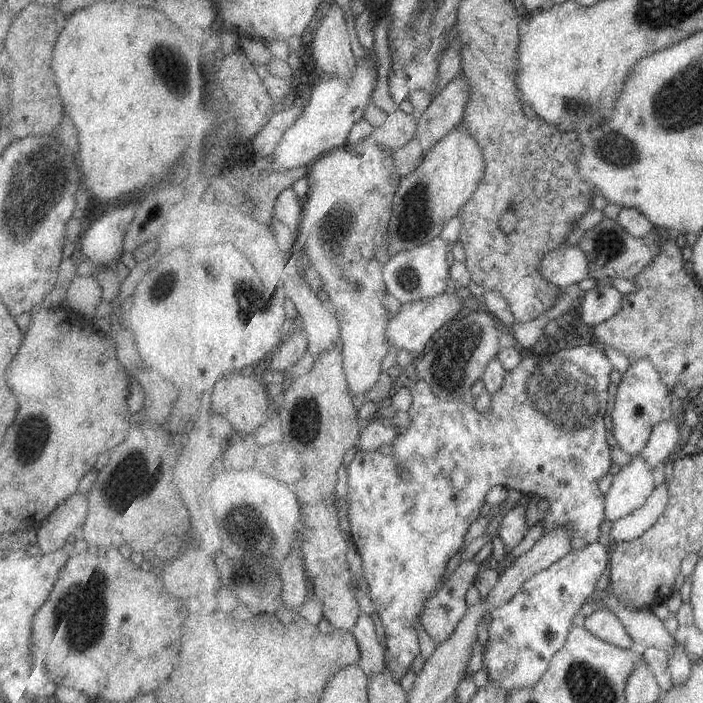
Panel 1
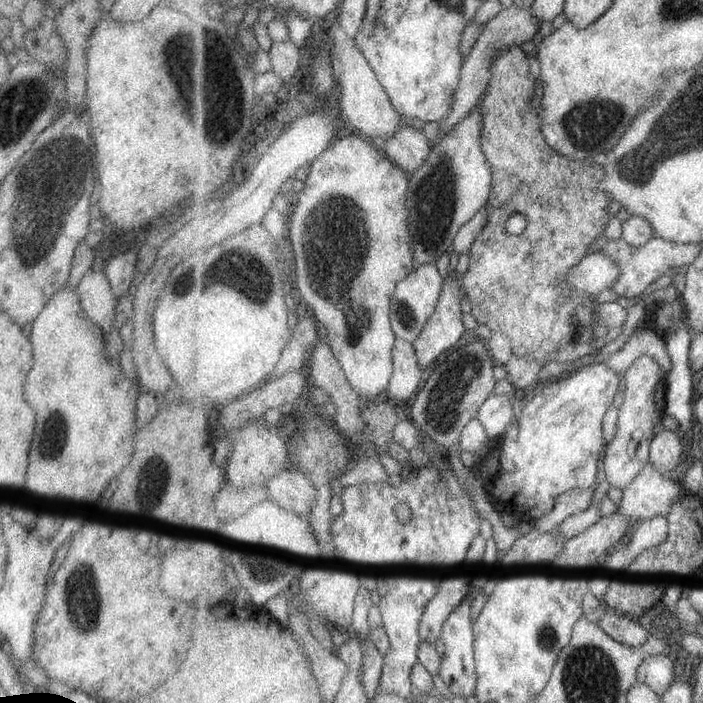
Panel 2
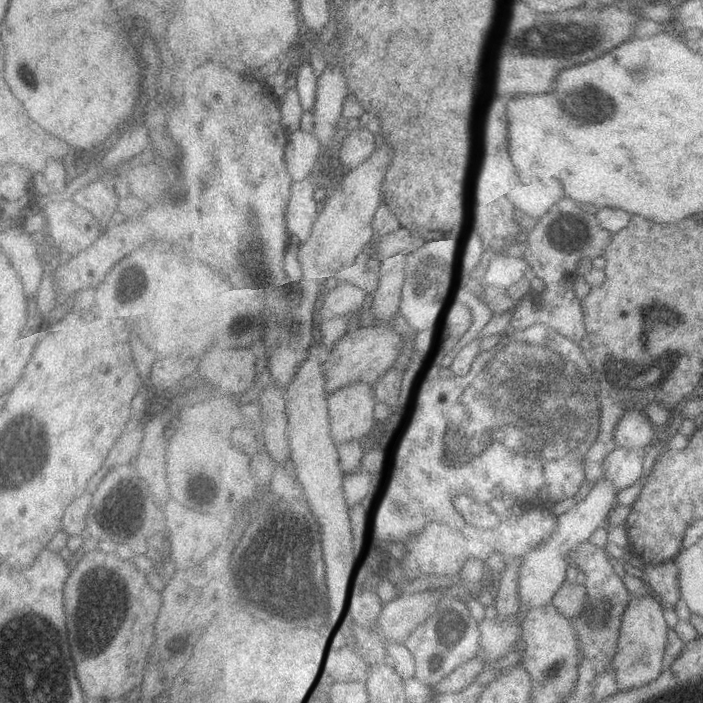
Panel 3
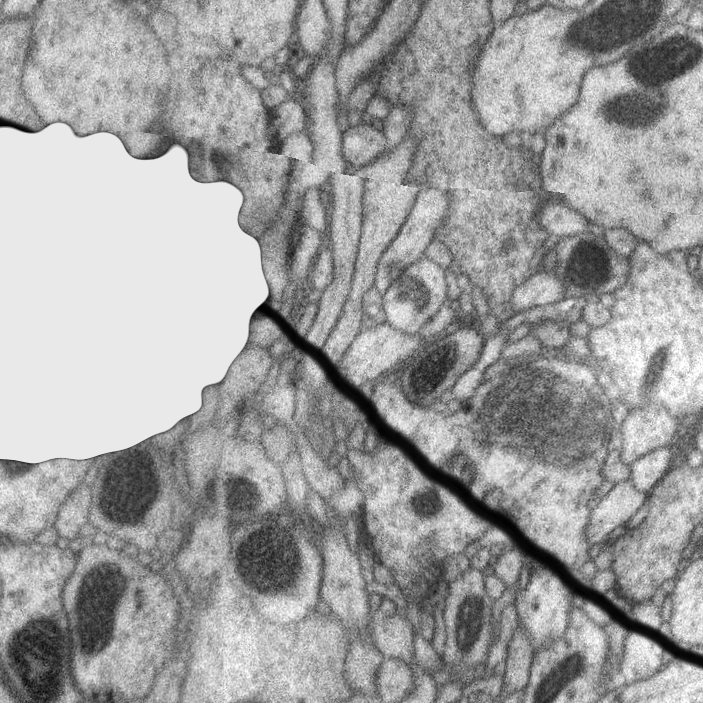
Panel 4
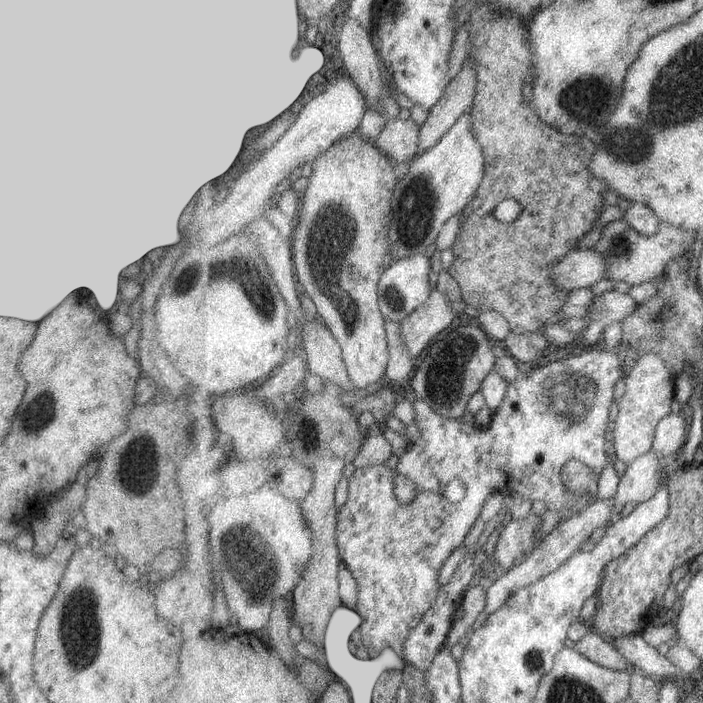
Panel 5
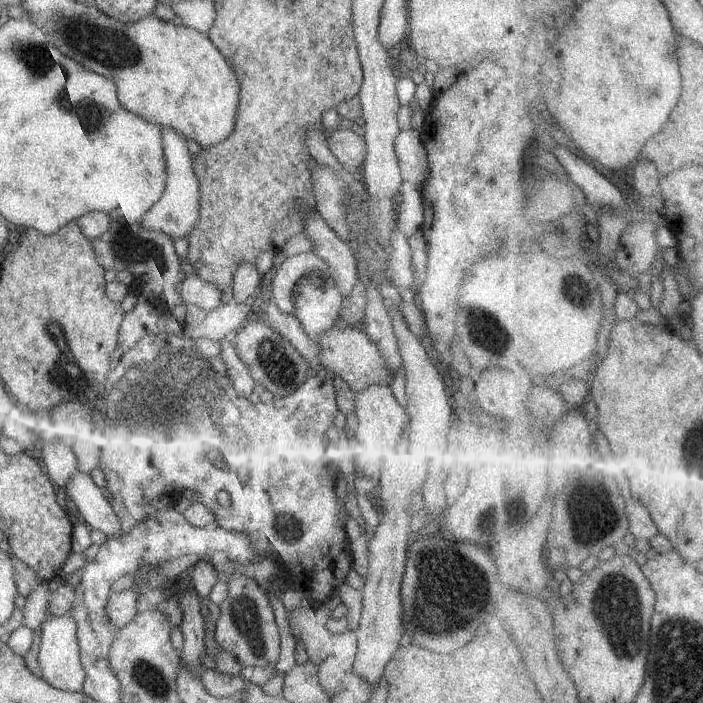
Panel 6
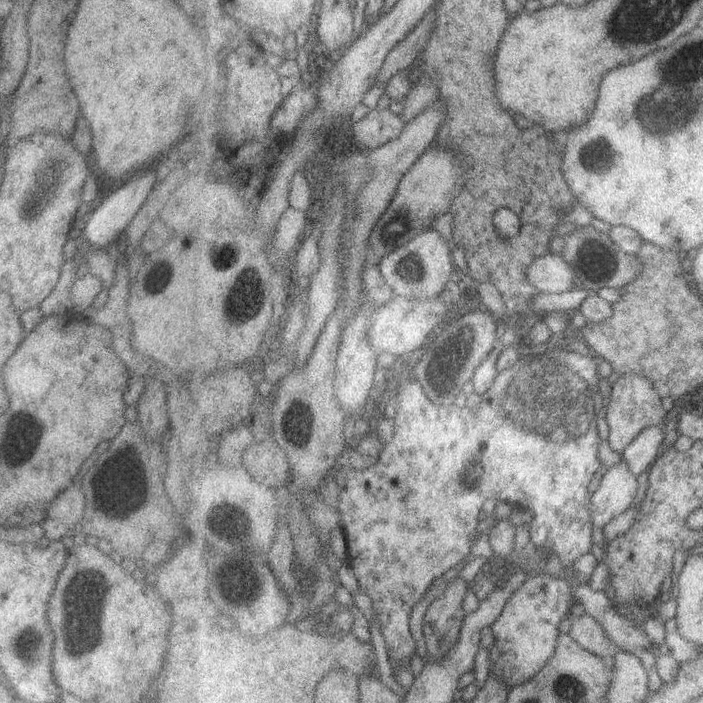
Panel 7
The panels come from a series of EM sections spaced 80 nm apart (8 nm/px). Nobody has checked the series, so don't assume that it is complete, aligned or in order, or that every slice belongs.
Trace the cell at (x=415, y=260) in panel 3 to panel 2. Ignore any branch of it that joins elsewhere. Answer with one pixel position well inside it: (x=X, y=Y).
(x=416, y=301)

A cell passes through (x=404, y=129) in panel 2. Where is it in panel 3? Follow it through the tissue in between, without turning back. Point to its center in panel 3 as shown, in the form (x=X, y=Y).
(x=360, y=146)

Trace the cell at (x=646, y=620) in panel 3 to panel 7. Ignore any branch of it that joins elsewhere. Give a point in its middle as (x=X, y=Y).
(x=631, y=688)

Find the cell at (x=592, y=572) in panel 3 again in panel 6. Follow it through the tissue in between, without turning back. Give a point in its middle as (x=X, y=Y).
(x=162, y=536)

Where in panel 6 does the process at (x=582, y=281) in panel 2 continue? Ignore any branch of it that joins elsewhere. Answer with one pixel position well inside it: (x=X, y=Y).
(x=191, y=289)

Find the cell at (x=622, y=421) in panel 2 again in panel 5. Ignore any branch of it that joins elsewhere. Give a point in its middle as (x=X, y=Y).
(x=650, y=396)

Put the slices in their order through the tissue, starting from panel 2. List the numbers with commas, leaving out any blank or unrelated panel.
2, 5, 1, 7, 4, 6, 3

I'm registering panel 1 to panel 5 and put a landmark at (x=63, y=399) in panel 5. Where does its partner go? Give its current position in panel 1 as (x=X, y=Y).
(x=64, y=414)

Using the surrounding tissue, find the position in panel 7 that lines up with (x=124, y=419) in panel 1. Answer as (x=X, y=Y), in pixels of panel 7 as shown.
(x=126, y=412)

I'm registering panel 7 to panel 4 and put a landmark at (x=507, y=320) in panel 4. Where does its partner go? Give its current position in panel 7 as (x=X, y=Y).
(x=511, y=301)

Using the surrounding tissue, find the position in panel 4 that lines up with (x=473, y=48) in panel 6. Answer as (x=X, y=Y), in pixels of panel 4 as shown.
(x=225, y=47)

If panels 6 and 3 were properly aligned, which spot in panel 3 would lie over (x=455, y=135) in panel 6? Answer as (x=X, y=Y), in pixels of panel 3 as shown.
(x=251, y=137)

